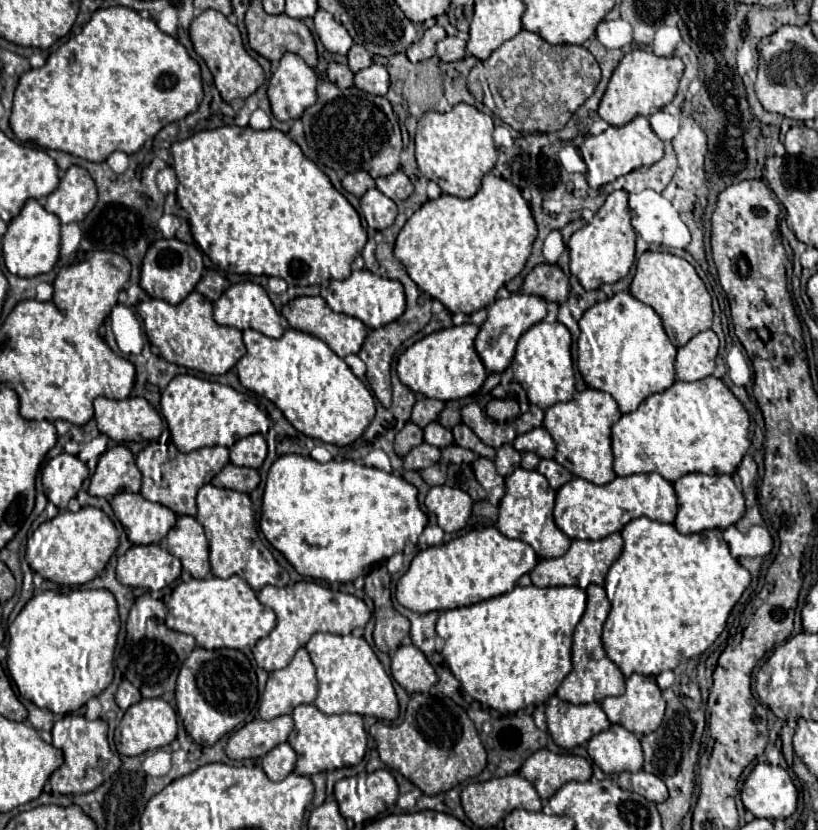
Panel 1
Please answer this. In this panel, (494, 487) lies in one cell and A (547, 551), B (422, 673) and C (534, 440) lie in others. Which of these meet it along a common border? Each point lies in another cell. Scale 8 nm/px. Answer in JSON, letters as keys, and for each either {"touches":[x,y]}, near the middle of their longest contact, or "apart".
{"A":{"touches":[504,492]},"B":"apart","C":"apart"}

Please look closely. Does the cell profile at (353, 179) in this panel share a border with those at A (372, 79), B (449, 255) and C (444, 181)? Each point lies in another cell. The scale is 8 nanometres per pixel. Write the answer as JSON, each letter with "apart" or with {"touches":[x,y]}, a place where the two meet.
{"A":"apart","B":"apart","C":"apart"}

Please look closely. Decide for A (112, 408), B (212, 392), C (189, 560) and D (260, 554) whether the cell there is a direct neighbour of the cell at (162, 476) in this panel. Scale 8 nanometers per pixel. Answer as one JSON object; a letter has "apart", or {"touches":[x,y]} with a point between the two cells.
{"A":{"touches":[159,435]},"B":{"touches":[191,450]},"C":{"touches":[187,514]},"D":{"touches":[196,497]}}

